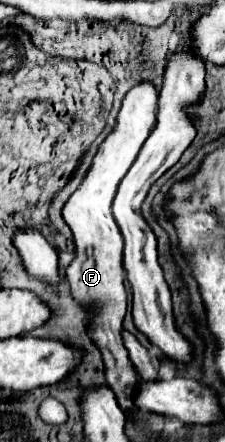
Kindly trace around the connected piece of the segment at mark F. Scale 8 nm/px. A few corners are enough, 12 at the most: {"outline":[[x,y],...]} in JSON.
{"outline":[[137,83],[63,207],[71,295],[124,412],[139,381],[121,341],[119,181],[155,125],[159,91]]}

